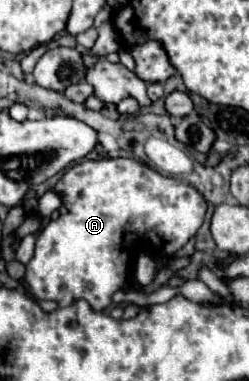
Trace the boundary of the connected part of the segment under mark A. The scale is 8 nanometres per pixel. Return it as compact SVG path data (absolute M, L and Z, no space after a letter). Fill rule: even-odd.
M129 157L77 163L59 179L53 191L61 195L67 213L51 219L37 237L35 255L25 265L25 281L37 299L55 301L59 307L85 299L93 311L105 311L113 303L113 293L121 281L117 269L121 267L119 257L123 257L123 253L131 251L133 245L143 239L149 241L151 247L159 247L159 255L175 257L175 253L183 249L191 237L195 237L207 213L207 201L195 185L161 175L149 165Z

